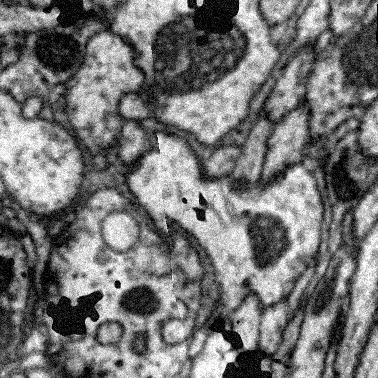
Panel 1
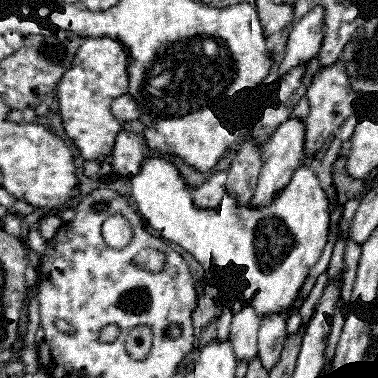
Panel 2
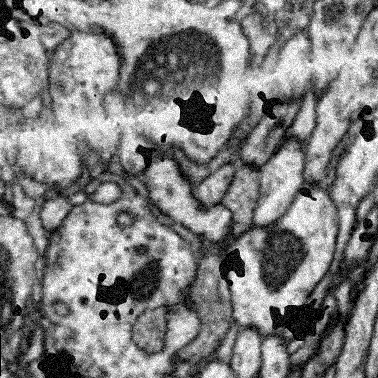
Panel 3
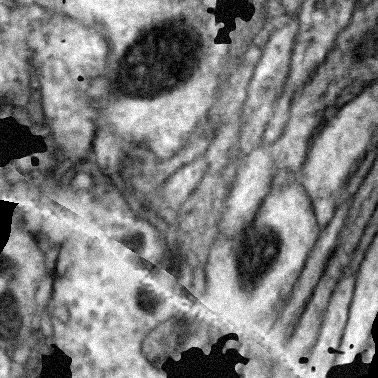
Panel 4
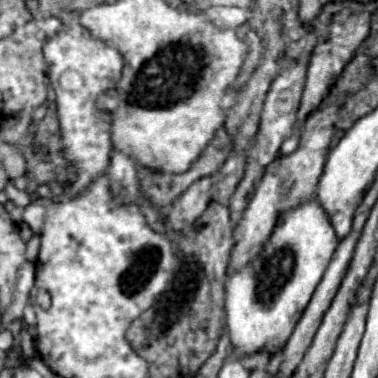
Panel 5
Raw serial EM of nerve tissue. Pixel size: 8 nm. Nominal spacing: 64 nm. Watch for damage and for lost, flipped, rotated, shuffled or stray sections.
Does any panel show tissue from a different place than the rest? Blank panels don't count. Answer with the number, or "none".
none

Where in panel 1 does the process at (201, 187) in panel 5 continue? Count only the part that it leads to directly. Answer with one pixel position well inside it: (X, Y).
(224, 160)

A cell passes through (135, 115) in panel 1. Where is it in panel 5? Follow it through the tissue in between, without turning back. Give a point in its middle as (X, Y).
(109, 102)

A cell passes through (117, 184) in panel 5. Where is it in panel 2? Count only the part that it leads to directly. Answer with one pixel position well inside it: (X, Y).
(129, 153)

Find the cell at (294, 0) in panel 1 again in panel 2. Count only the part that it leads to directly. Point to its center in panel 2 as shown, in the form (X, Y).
(275, 16)

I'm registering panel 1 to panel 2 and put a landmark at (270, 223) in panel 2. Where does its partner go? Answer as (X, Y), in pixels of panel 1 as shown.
(267, 224)

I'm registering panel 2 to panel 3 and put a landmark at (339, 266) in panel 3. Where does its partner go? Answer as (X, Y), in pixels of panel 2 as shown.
(333, 257)

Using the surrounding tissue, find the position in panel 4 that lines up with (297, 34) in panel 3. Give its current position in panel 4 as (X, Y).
(287, 19)

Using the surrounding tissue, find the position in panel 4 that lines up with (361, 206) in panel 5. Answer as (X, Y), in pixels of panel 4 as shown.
(344, 194)

